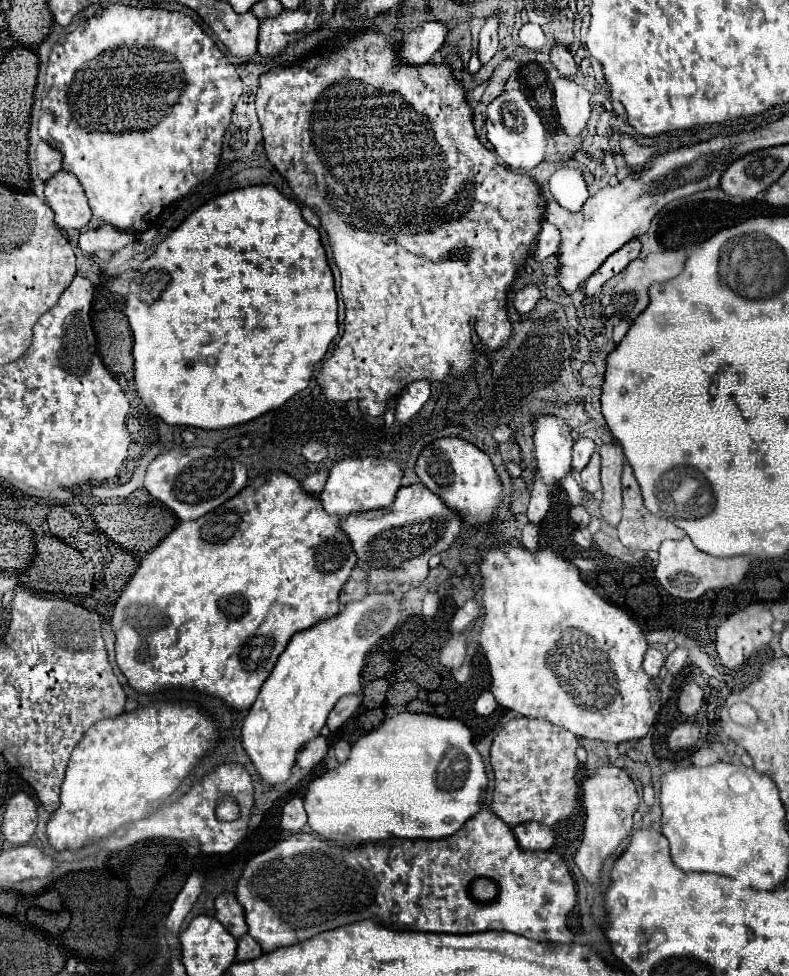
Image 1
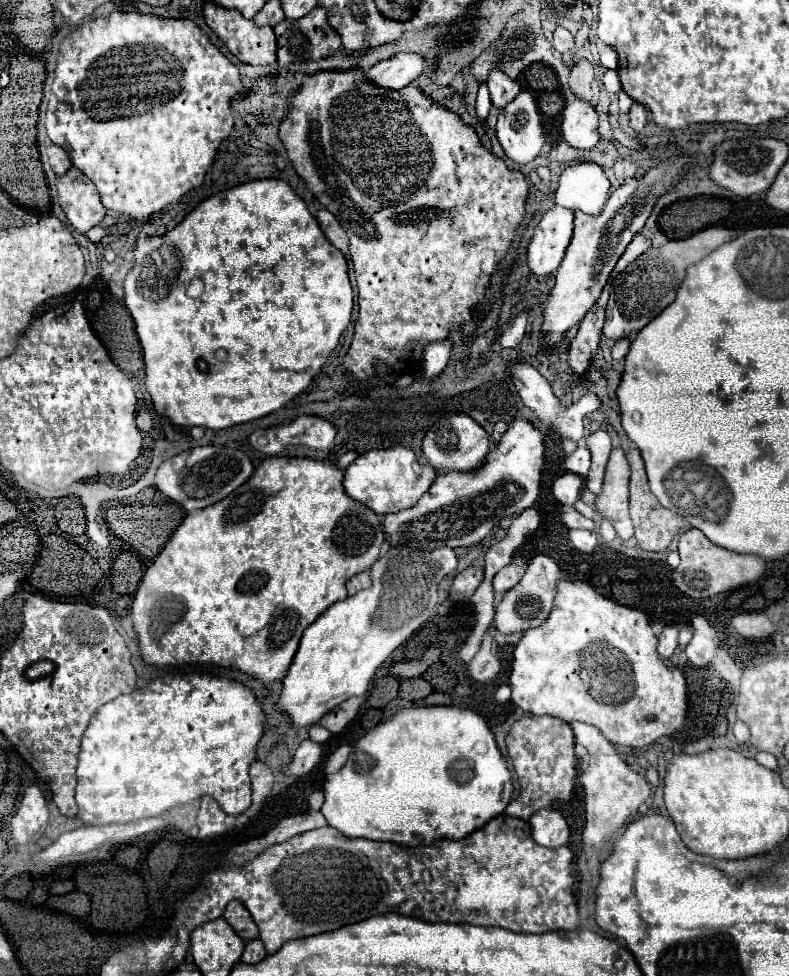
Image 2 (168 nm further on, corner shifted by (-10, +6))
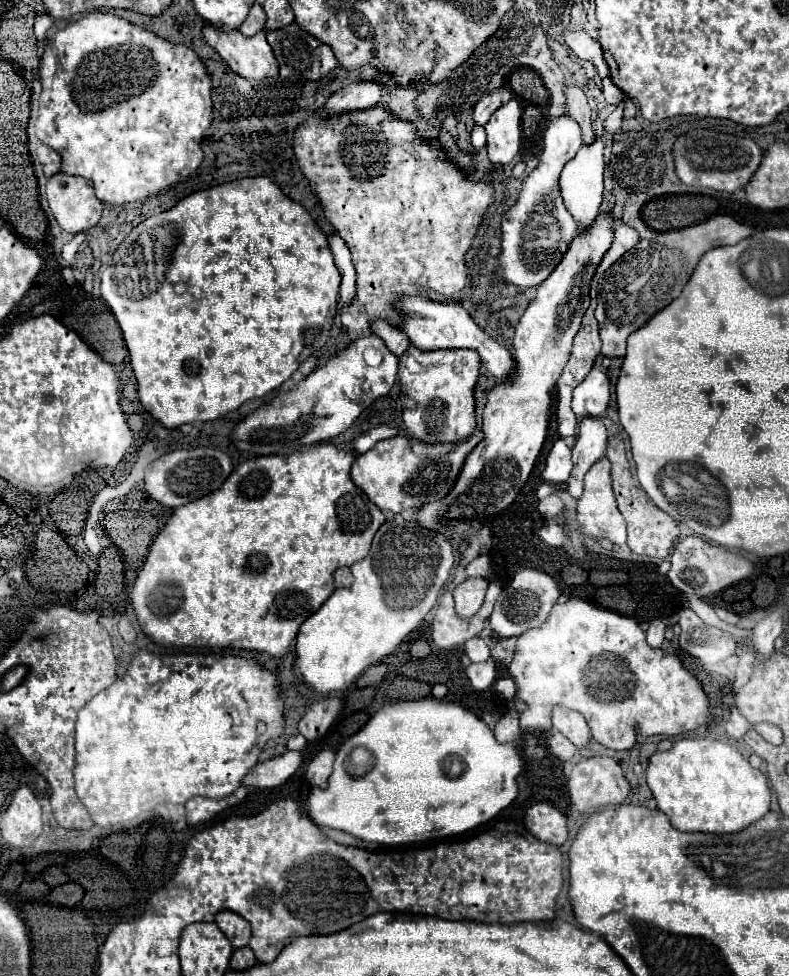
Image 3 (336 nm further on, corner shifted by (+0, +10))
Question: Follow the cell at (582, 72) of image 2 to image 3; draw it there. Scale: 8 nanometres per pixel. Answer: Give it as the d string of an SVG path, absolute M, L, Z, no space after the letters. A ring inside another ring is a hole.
M565 85L565 99L567 99L567 113L581 125L583 129L583 143L589 145L595 141L591 129L591 111L587 103L587 95L577 85Z

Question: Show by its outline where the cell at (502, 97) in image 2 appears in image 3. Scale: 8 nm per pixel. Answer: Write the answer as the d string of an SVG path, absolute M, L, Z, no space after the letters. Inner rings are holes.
M493 89L491 93L487 93L477 105L475 105L475 111L473 111L473 121L477 125L485 125L489 121L489 117L501 107L503 103L503 95L507 93L507 89Z

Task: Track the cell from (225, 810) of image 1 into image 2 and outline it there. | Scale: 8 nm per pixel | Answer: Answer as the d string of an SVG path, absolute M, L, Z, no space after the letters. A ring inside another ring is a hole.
M171 673L149 681L143 689L121 695L91 717L81 741L77 765L77 805L85 825L131 823L157 817L173 805L191 803L203 795L217 799L229 815L243 813L251 801L249 765L257 759L257 743L263 735L265 713L255 693L227 677L207 673Z

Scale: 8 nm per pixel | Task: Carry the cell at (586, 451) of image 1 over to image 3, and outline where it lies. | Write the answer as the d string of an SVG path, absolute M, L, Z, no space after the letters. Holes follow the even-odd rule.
M557 439L547 455L547 463L545 463L545 469L541 473L541 477L547 481L547 483L565 483L571 475L571 469L573 469L573 461L571 461L571 449L569 445L563 441L563 439Z

